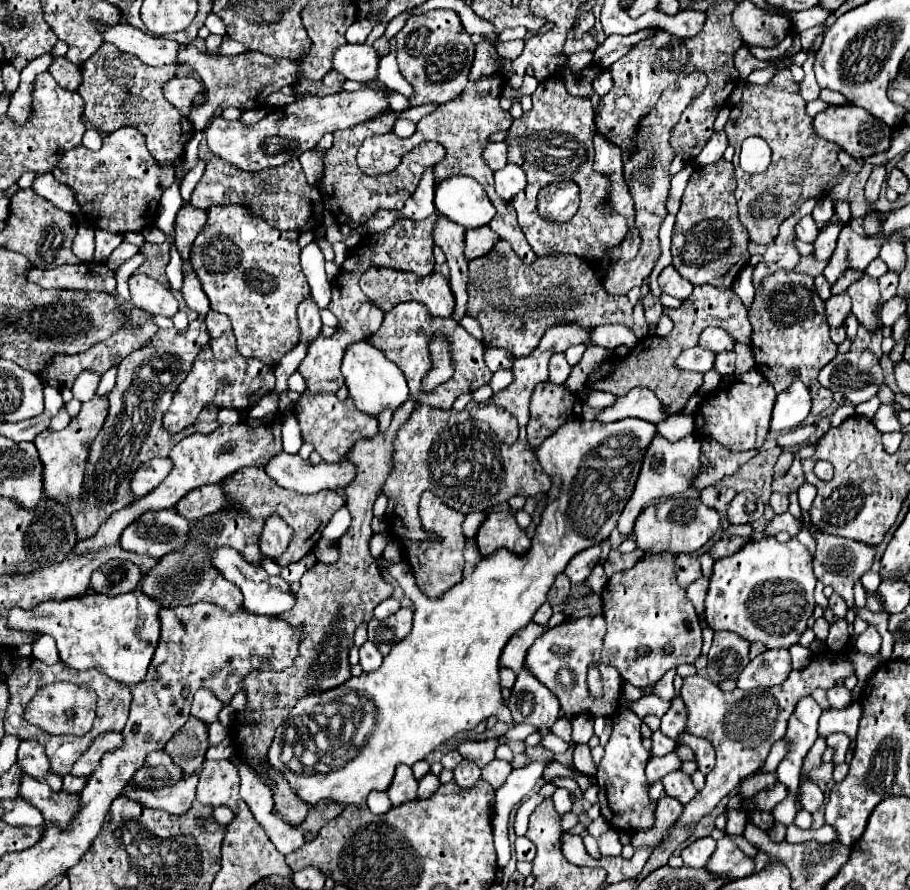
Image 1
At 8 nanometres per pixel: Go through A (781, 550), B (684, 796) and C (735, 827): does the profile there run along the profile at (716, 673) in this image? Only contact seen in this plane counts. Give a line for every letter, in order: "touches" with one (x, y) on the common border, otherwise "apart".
A: touches (735, 633)
B: apart
C: apart

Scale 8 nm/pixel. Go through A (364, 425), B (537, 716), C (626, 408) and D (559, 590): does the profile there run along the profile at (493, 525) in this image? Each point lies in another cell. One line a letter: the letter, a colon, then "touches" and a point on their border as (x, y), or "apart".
A: apart
B: apart
C: apart
D: apart

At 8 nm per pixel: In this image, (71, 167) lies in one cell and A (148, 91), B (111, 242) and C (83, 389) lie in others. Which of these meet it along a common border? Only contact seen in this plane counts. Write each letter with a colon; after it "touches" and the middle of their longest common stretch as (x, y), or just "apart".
A: touches (144, 142)
B: touches (109, 231)
C: apart

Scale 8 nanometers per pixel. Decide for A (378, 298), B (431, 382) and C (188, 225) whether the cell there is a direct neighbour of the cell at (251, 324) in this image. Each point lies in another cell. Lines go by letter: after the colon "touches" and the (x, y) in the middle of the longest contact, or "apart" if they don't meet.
A: apart
B: apart
C: touches (197, 234)

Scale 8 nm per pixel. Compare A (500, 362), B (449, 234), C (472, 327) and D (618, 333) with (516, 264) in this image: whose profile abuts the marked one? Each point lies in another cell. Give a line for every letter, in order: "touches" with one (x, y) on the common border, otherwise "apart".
A: touches (503, 349)
B: touches (466, 288)
C: touches (478, 324)
D: touches (612, 324)

